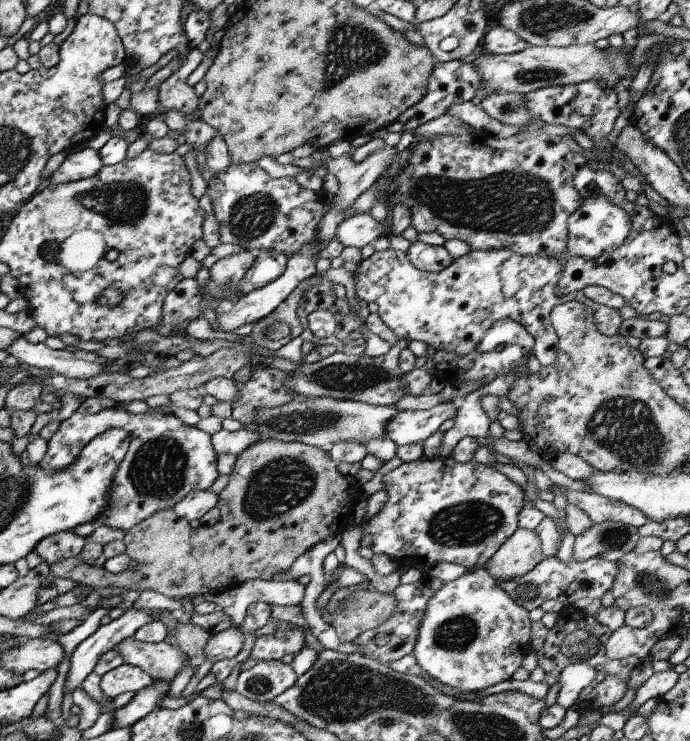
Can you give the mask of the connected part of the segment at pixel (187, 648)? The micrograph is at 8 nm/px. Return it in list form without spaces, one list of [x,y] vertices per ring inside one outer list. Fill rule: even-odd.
[[[189,621],[187,623],[177,622],[175,628],[173,627],[167,632],[169,632],[170,638],[174,637],[176,646],[187,654],[191,668],[197,668],[206,660],[203,646],[210,638],[207,630],[203,630]]]

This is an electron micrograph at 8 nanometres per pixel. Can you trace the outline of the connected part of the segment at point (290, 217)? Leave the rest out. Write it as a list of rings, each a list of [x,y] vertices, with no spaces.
[[[257,163],[228,165],[225,172],[215,174],[207,182],[205,194],[211,200],[213,216],[219,223],[219,240],[221,243],[229,243],[243,246],[246,251],[256,253],[265,250],[277,250],[277,252],[295,253],[299,248],[315,242],[315,230],[319,220],[329,212],[329,204],[325,204],[319,194],[311,190],[301,188],[293,177],[271,178]]]

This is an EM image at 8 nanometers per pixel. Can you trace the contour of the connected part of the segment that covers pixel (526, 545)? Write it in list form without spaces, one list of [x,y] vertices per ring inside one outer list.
[[[517,528],[482,567],[496,582],[519,578],[544,558],[533,531]]]

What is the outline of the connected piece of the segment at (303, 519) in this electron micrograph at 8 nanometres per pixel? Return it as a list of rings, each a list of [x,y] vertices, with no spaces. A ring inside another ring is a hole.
[[[275,439],[253,442],[236,456],[231,468],[229,482],[219,492],[216,507],[220,518],[210,527],[192,529],[184,519],[174,515],[171,509],[159,510],[150,518],[125,531],[123,545],[127,557],[137,562],[133,570],[119,574],[94,570],[78,556],[61,559],[48,564],[50,578],[73,580],[76,585],[92,589],[131,589],[137,592],[153,590],[167,598],[183,599],[194,594],[203,595],[212,591],[223,591],[247,580],[268,579],[285,572],[293,561],[327,536],[343,533],[351,524],[355,500],[360,493],[349,484],[347,476],[336,470],[336,464],[321,448],[301,442],[282,442]]]

